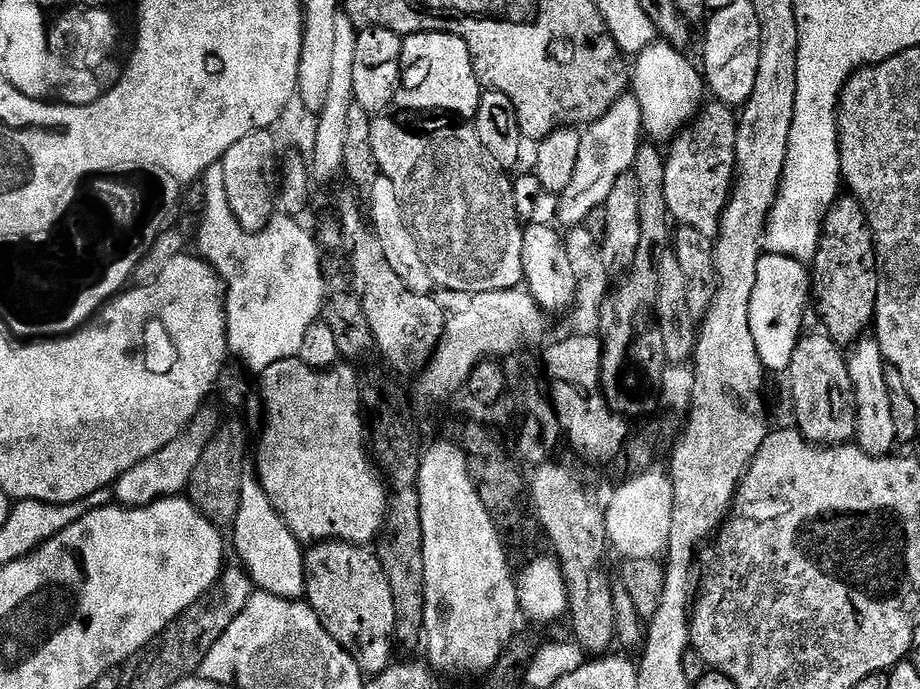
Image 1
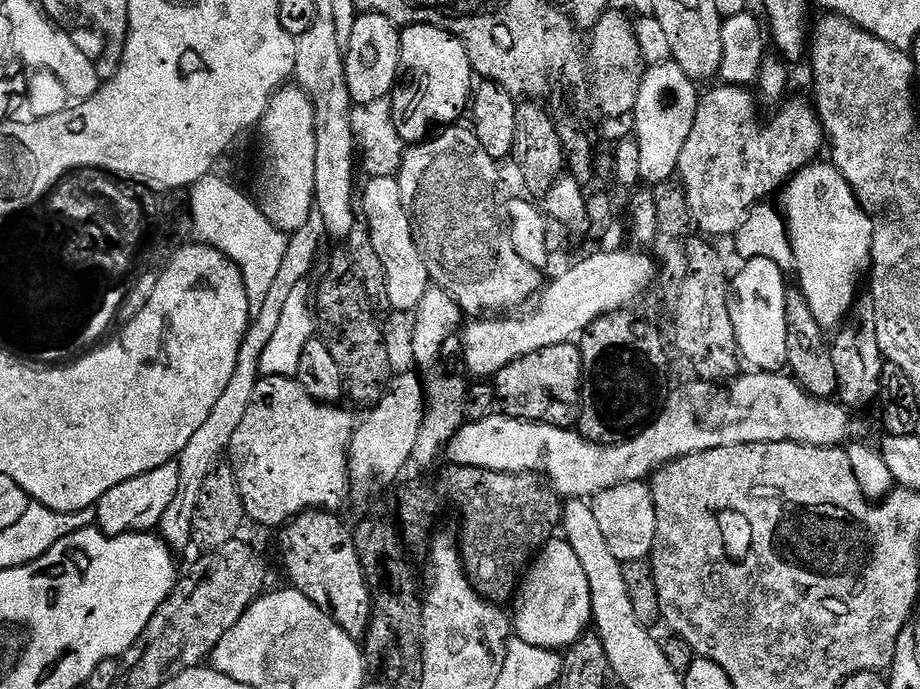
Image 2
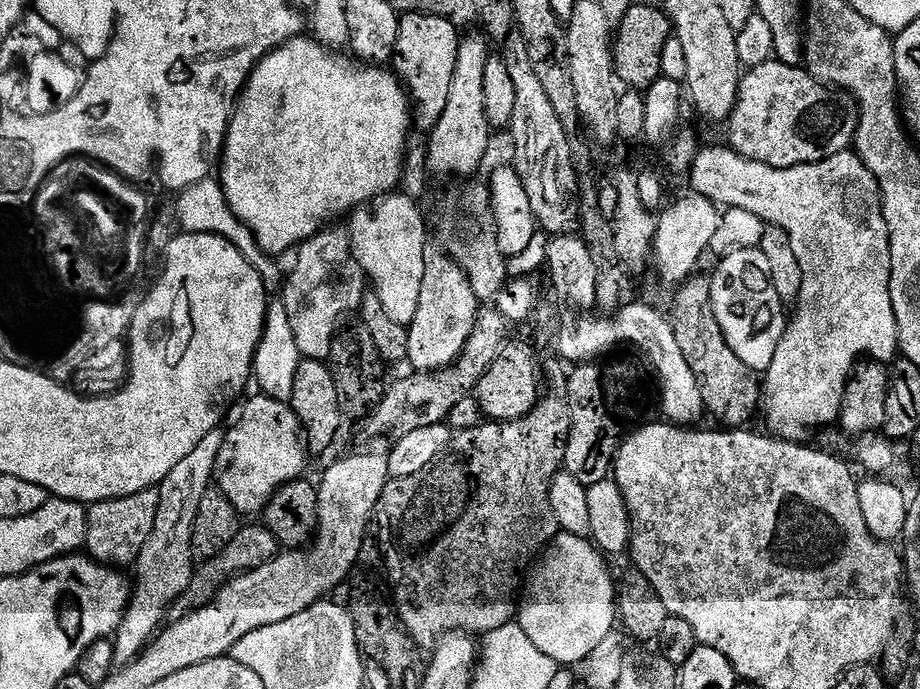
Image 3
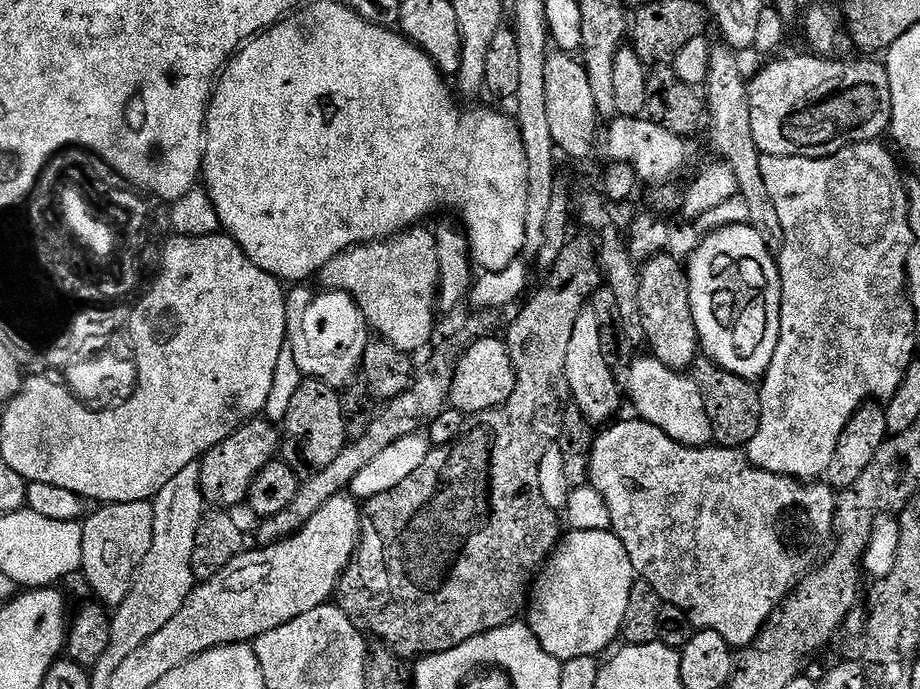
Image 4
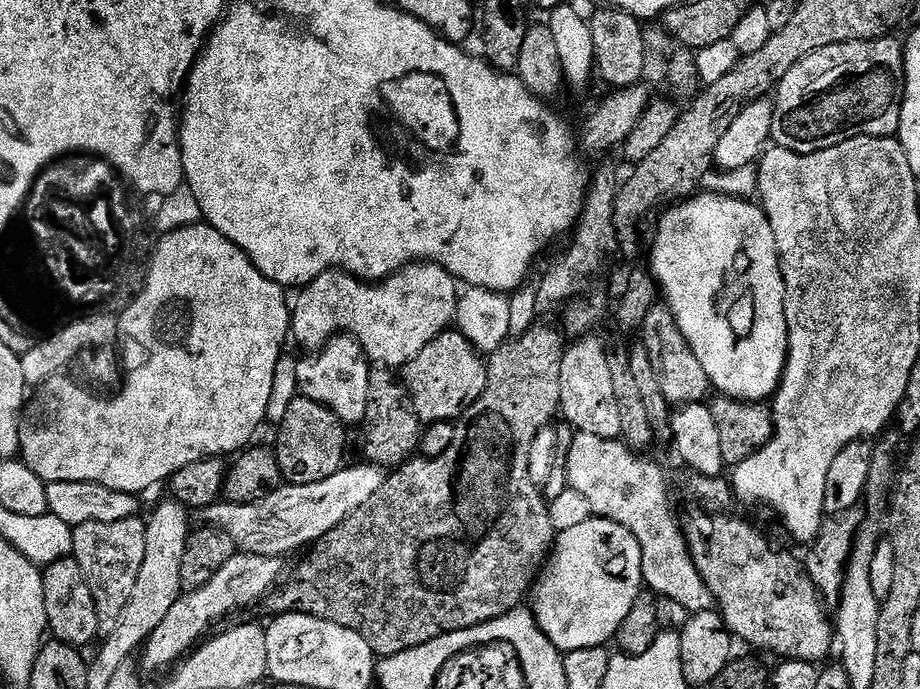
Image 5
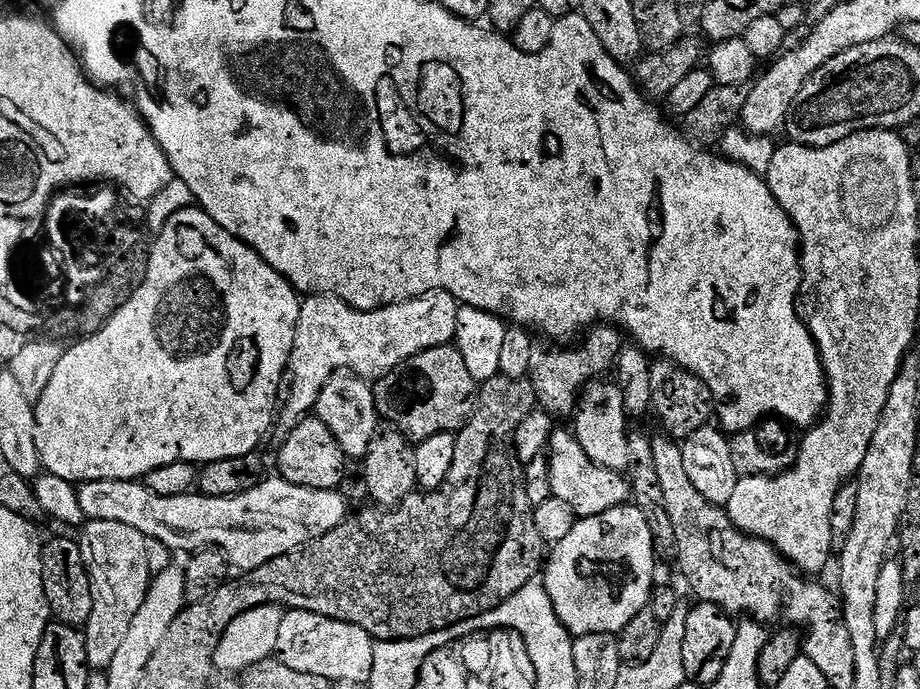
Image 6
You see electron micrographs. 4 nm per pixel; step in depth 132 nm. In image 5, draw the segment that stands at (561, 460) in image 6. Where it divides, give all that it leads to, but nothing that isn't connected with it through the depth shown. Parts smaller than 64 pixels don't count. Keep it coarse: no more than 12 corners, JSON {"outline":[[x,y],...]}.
{"outline":[[576,432],[562,460],[593,517],[638,538],[645,585],[690,614],[711,592],[663,466]]}

